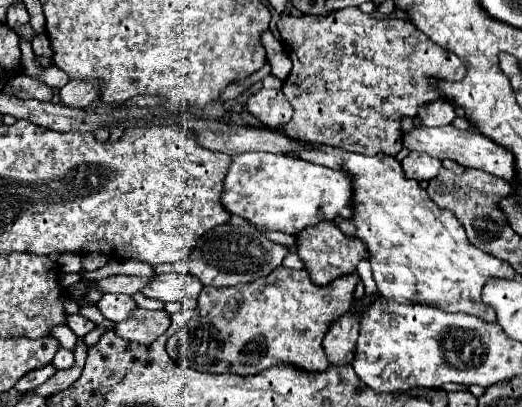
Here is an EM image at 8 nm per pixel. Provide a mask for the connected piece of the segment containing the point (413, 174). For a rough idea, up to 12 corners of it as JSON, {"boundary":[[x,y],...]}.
{"boundary":[[409,152],[401,160],[413,180],[431,180],[439,172],[437,158]]}

